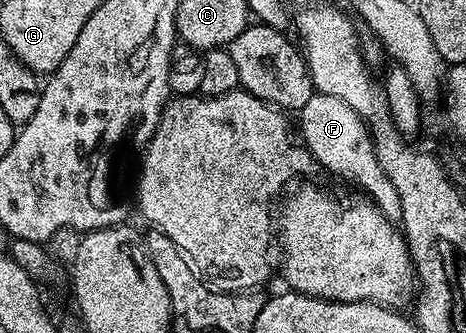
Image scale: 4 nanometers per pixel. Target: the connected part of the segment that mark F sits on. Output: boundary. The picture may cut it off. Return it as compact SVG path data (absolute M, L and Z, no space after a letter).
M314 92L311 99L304 104L298 114L301 129L300 140L314 162L331 173L357 181L362 192L376 203L388 221L399 223L402 219L402 203L390 179L379 167L375 158L373 141L369 137L368 128L360 115L351 110L347 103L331 95Z

